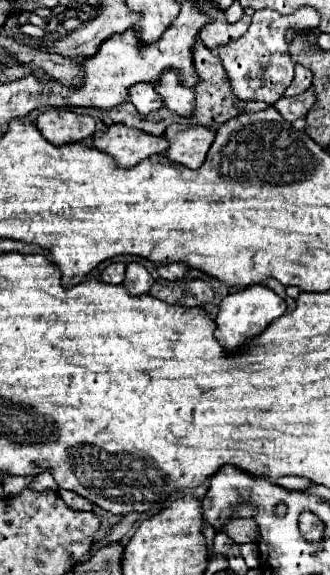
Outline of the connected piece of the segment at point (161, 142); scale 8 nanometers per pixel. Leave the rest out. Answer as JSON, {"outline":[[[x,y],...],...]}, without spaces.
{"outline":[[[115,123],[105,131],[93,135],[95,149],[111,155],[119,167],[133,167],[139,161],[165,153],[169,143],[165,137],[155,137],[151,133],[125,127],[123,123]]]}

